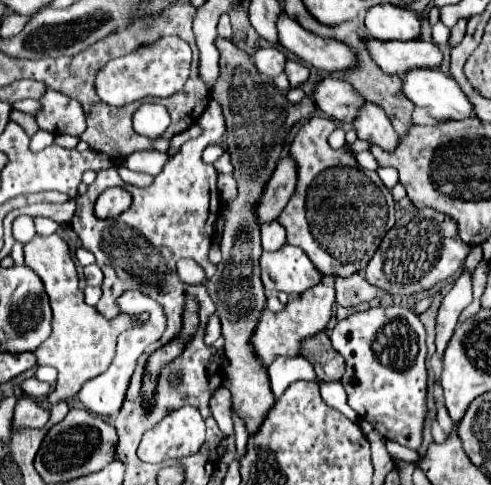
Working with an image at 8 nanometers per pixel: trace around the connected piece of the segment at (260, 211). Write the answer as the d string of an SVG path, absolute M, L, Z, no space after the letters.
M286 156L284 160L278 162L276 170L266 182L260 202L254 210L260 224L266 224L278 218L278 214L282 212L282 206L286 206L286 202L290 200L290 194L294 194L294 182L296 182L294 162L290 162L290 158Z

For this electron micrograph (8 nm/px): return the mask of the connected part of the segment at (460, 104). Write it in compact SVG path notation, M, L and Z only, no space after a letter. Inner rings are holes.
M410 70L402 76L404 94L416 106L428 108L434 118L464 120L474 116L474 106L468 102L458 82L440 70Z

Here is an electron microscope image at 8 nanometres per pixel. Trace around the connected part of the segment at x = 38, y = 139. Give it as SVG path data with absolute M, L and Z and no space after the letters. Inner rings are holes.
M38 130L38 132L32 136L32 140L30 140L30 150L34 150L34 152L44 150L44 148L50 146L52 142L54 142L54 136L52 136L50 132L46 132L46 130Z

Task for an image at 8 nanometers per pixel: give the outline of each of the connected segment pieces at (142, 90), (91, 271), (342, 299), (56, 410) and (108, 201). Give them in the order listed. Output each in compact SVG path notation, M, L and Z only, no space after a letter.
M164 36L154 44L140 46L126 56L110 60L96 78L96 92L100 100L110 106L126 106L148 96L166 98L186 84L186 78L190 74L190 60L192 52L188 42L176 36Z
M90 264L90 266L84 268L84 278L86 278L88 286L100 286L104 276L102 276L102 270L96 264Z
M352 274L348 278L338 276L334 278L334 286L336 286L336 304L344 308L352 308L362 302L368 302L378 294L378 288L370 286L360 274Z
M58 402L58 404L52 408L52 414L50 414L48 422L52 422L52 426L54 426L54 424L62 422L66 414L68 414L68 404L66 404L66 402Z
M108 188L98 196L94 206L94 216L98 216L100 220L114 218L122 210L128 210L130 202L132 202L132 196L124 188Z

